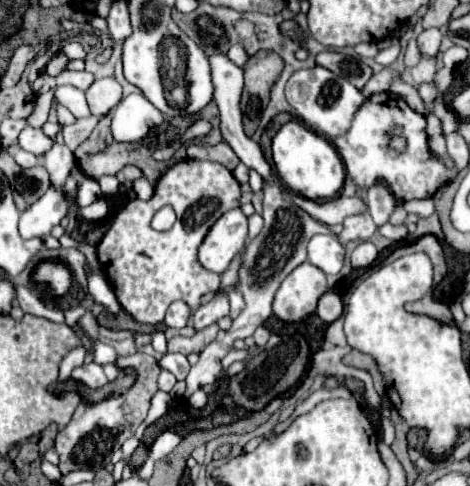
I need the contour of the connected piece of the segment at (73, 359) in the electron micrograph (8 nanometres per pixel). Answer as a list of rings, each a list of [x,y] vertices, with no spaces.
[[[75,348],[75,350],[71,350],[71,352],[63,358],[63,362],[61,362],[59,382],[69,380],[69,376],[71,376],[71,372],[73,372],[73,368],[77,368],[79,364],[83,364],[83,358],[85,358],[85,348]]]

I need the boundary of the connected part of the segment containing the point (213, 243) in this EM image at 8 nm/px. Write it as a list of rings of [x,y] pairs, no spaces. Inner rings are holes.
[[[241,208],[225,212],[207,232],[199,246],[199,262],[205,270],[223,274],[247,242],[247,216]]]

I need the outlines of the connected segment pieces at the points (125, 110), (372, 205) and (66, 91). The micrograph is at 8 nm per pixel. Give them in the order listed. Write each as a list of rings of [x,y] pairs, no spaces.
[[[129,94],[115,106],[111,120],[111,132],[117,142],[137,142],[153,126],[163,124],[163,114],[143,94]]]
[[[377,182],[375,186],[371,186],[367,190],[367,206],[369,206],[369,212],[371,212],[371,218],[375,220],[377,226],[383,226],[383,222],[389,218],[389,214],[395,210],[395,204],[393,204],[393,194],[391,190],[383,184],[383,182]]]
[[[59,86],[55,90],[55,100],[59,104],[63,104],[65,108],[69,108],[75,118],[87,118],[87,116],[91,116],[91,112],[87,108],[85,94],[79,88],[75,88],[75,86]]]

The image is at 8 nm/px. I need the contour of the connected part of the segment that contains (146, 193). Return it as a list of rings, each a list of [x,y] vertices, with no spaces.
[[[145,176],[133,180],[133,190],[135,190],[135,194],[137,194],[141,200],[149,200],[149,198],[153,196],[153,186],[151,186],[151,182],[147,182]]]

